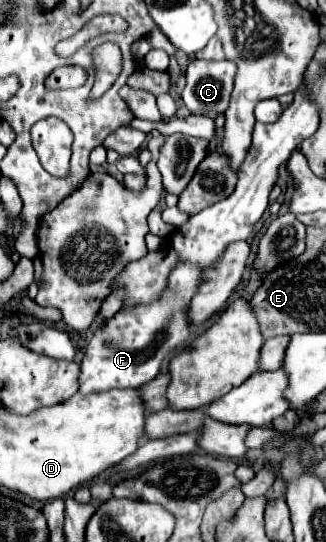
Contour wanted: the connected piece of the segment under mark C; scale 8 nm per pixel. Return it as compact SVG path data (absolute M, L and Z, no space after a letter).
M192 59L186 67L186 87L182 99L192 113L216 117L230 103L236 67L228 61L198 61Z

